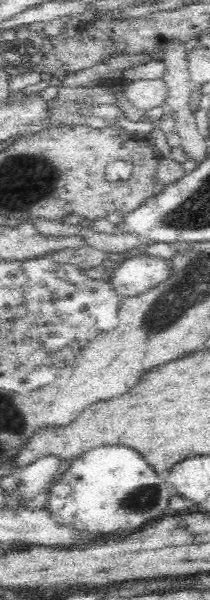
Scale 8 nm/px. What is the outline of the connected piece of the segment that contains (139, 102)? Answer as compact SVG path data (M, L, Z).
M96 79L95 87L107 87L115 94L123 93L123 97L129 100L139 110L149 110L163 105L167 95L165 83L162 79L153 80L129 80L123 79Z

